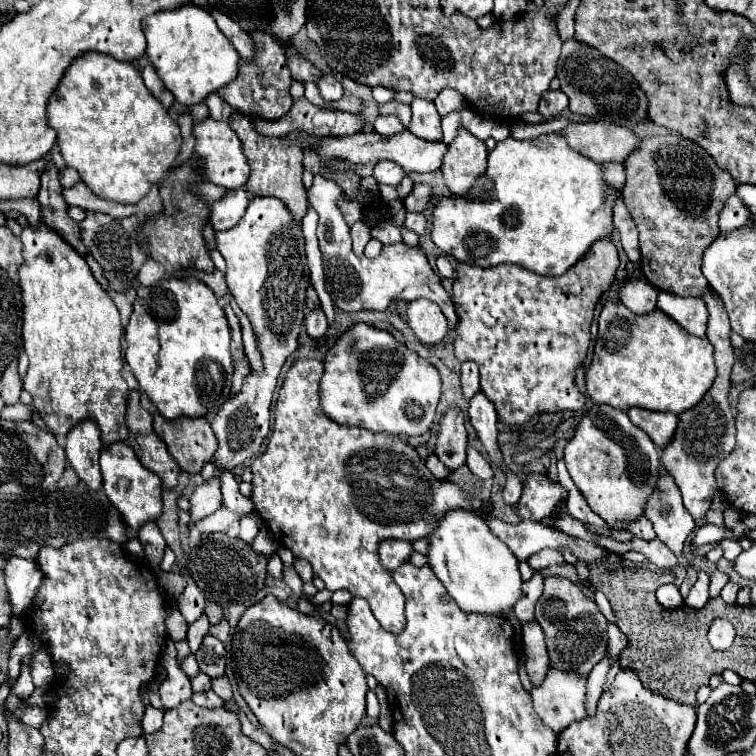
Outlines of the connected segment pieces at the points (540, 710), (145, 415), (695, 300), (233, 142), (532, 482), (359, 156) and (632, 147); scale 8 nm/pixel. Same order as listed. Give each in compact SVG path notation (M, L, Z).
M550 667L544 683L530 691L536 713L554 733L560 733L572 721L588 717L586 681L588 675L564 673L556 667Z
M136 389L130 391L130 397L128 397L126 421L130 431L128 435L130 447L134 449L142 465L154 471L162 479L164 489L174 489L178 485L180 467L178 463L174 463L174 459L166 451L166 443L162 443L162 439L154 435L152 415L140 407L140 393Z
M662 293L658 297L660 311L670 315L680 327L696 337L704 337L708 325L708 307L700 297L676 297L670 293Z
M212 119L200 121L194 125L194 137L196 137L194 155L202 159L202 171L206 181L222 185L226 189L240 189L246 185L250 175L250 165L242 151L242 141L238 139L238 135L234 135L234 131L226 121L212 121Z
M528 475L524 483L524 491L520 497L518 513L522 519L540 521L542 517L550 517L554 507L566 495L566 489L560 483L550 481L546 475Z
M402 131L394 137L382 137L378 133L356 133L356 135L350 135L350 137L326 137L324 143L320 145L320 153L328 159L338 157L338 159L344 159L348 163L376 163L376 161L388 159L388 161L394 161L400 167L404 167L406 173L440 171L446 151L448 151L446 143L426 141L426 139L412 135L410 131Z
M590 121L574 123L562 133L568 145L594 163L624 163L640 147L640 137L628 127Z

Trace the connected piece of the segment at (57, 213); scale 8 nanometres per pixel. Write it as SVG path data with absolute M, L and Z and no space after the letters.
M46 159L46 169L42 171L40 177L40 193L38 193L38 201L42 205L42 219L44 223L56 231L68 245L72 245L76 249L76 253L80 257L86 259L88 267L92 269L94 277L100 281L100 285L104 289L108 289L106 279L102 279L102 269L98 267L98 263L94 263L94 259L88 255L86 247L82 247L80 241L80 231L78 231L78 223L72 221L66 213L68 205L62 199L62 185L58 179L58 167L52 163L52 159Z

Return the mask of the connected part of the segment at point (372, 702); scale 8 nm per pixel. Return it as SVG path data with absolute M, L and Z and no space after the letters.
M368 691L366 701L368 701L368 705L366 705L366 715L372 717L372 719L378 719L378 717L380 717L380 701L378 701L376 693L374 693L374 691Z

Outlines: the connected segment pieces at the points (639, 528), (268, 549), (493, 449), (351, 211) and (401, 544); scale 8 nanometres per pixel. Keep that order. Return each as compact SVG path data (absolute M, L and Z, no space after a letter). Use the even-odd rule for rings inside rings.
M638 519L634 525L628 527L628 531L632 531L636 537L646 539L646 541L650 541L650 539L656 537L656 535L654 535L654 529L652 529L652 523L648 523L646 519Z
M262 527L262 529L258 531L258 535L254 537L254 541L250 543L250 547L252 547L254 551L258 551L258 553L270 557L272 553L276 553L276 549L278 549L278 541L274 541L272 535L270 535L270 531L268 531L266 527Z
M476 393L474 399L470 399L468 417L470 417L470 425L476 431L478 439L482 441L484 449L488 449L490 459L496 463L502 463L502 455L500 455L498 443L496 443L498 427L496 427L494 405L482 393Z
M342 199L342 201L338 201L338 206L340 207L340 211L349 227L361 220L362 205L356 200Z
M388 539L380 543L380 563L388 569L394 571L398 569L402 563L410 561L412 555L412 545L406 541L398 541L398 539Z

